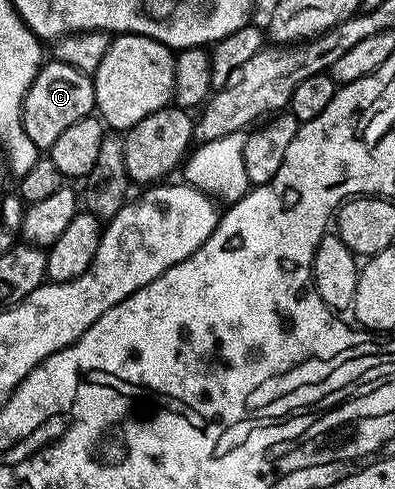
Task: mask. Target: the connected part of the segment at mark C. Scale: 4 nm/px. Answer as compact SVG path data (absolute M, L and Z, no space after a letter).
M57 61L43 62L38 76L32 81L22 106L22 128L24 133L40 149L49 149L68 129L95 110L94 80L85 71L77 71L72 65Z

